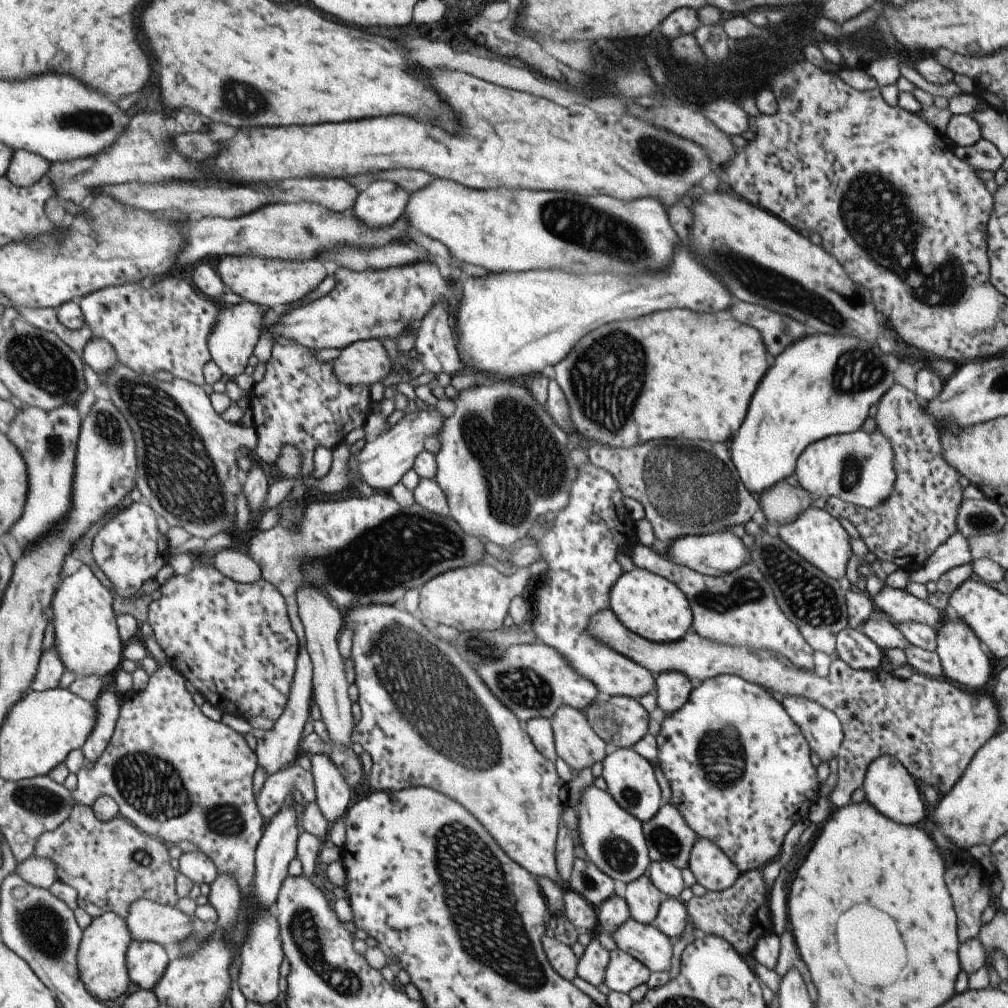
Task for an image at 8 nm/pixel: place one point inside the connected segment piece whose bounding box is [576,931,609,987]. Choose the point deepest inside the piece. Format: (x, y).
(590, 965)

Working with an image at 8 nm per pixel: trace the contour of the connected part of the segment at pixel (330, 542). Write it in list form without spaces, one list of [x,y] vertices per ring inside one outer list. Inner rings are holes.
[[[377,493],[369,497],[362,496],[347,496],[347,498],[341,498],[341,500],[327,500],[327,502],[311,502],[309,505],[305,506],[301,512],[302,519],[297,525],[294,525],[289,529],[286,525],[277,523],[274,527],[271,527],[266,531],[259,531],[257,534],[253,535],[250,538],[250,546],[247,548],[247,555],[249,555],[260,568],[260,578],[270,582],[276,589],[277,592],[281,593],[283,597],[286,613],[290,622],[290,627],[295,633],[298,646],[305,648],[305,639],[304,639],[304,630],[299,620],[297,611],[296,611],[296,600],[294,598],[294,592],[302,584],[310,584],[315,588],[318,588],[326,597],[330,598],[332,604],[336,606],[341,606],[346,608],[346,612],[351,608],[357,605],[366,605],[369,603],[381,603],[381,604],[401,604],[403,598],[403,593],[410,588],[419,589],[422,584],[425,584],[425,581],[428,581],[430,578],[436,577],[445,571],[456,569],[459,567],[471,566],[472,564],[482,563],[484,540],[476,536],[471,536],[465,534],[461,527],[450,517],[439,516],[437,513],[429,512],[425,510],[422,506],[419,506],[417,503],[411,504],[408,507],[402,507],[400,504],[397,504],[393,497],[388,493]]]

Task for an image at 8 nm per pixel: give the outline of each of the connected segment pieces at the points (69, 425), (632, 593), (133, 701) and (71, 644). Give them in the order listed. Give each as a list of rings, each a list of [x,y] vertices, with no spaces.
[[[62,404],[60,407],[43,410],[32,406],[23,406],[17,410],[8,424],[5,436],[18,448],[28,472],[29,496],[17,524],[9,530],[17,538],[21,550],[37,538],[44,537],[69,510],[71,479],[73,474],[76,440],[80,427],[79,414],[75,406]]]
[[[637,567],[623,571],[614,580],[608,608],[625,628],[656,643],[679,640],[691,626],[692,612],[683,593],[665,578]]]
[[[159,666],[148,678],[143,691],[129,693],[122,706],[107,746],[91,770],[76,772],[76,787],[70,792],[75,803],[90,808],[98,796],[107,795],[118,806],[118,815],[134,827],[164,844],[187,840],[195,845],[216,868],[219,875],[231,875],[240,894],[249,897],[254,889],[254,850],[264,830],[265,819],[257,810],[251,793],[251,778],[256,754],[249,749],[243,734],[236,733],[221,721],[205,717],[185,689],[185,679],[173,667]]]
[[[83,564],[75,573],[65,576],[59,582],[49,610],[53,626],[52,646],[58,659],[65,670],[73,673],[75,679],[85,680],[90,676],[113,674],[120,667],[123,642],[119,638],[116,618],[111,611],[111,593]]]

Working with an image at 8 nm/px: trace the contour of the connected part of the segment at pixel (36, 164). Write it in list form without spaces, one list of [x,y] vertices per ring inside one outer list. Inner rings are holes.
[[[19,149],[12,152],[4,177],[13,186],[27,188],[45,175],[49,167],[45,157]]]

